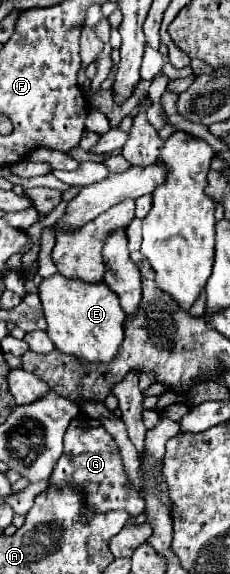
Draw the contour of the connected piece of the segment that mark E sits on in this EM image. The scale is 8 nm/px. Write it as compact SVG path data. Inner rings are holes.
M60 273L44 279L38 289L44 317L48 321L46 333L58 351L76 355L82 365L108 363L116 357L124 339L124 313L116 293L112 293L104 283L84 283Z

